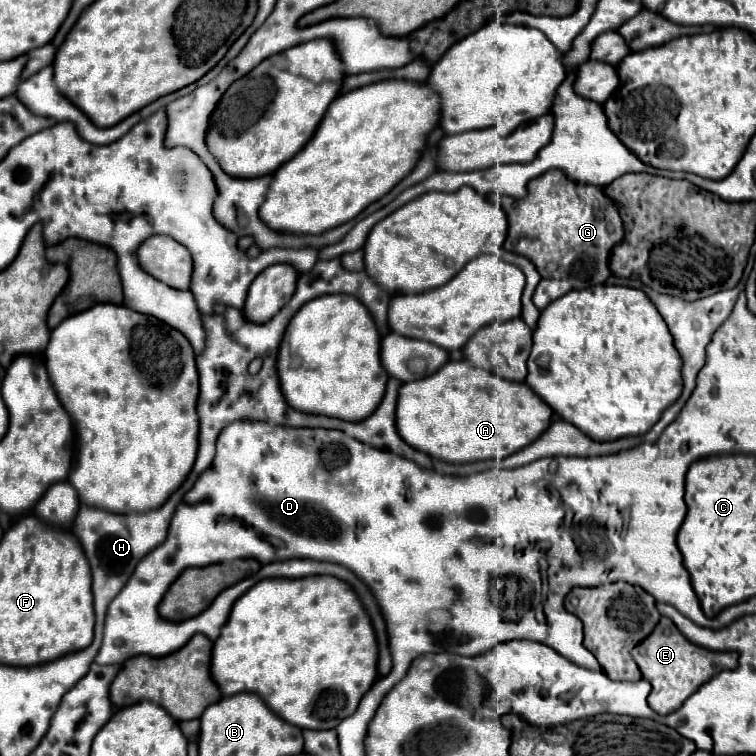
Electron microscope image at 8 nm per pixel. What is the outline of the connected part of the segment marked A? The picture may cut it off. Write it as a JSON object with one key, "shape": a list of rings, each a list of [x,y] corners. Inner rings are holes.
{"shape":[[[465,360],[447,362],[439,372],[423,380],[401,384],[397,398],[397,432],[415,450],[423,450],[427,456],[447,464],[467,464],[477,460],[503,460],[535,440],[551,422],[551,408],[525,384],[509,382],[493,372],[471,368]]]}

